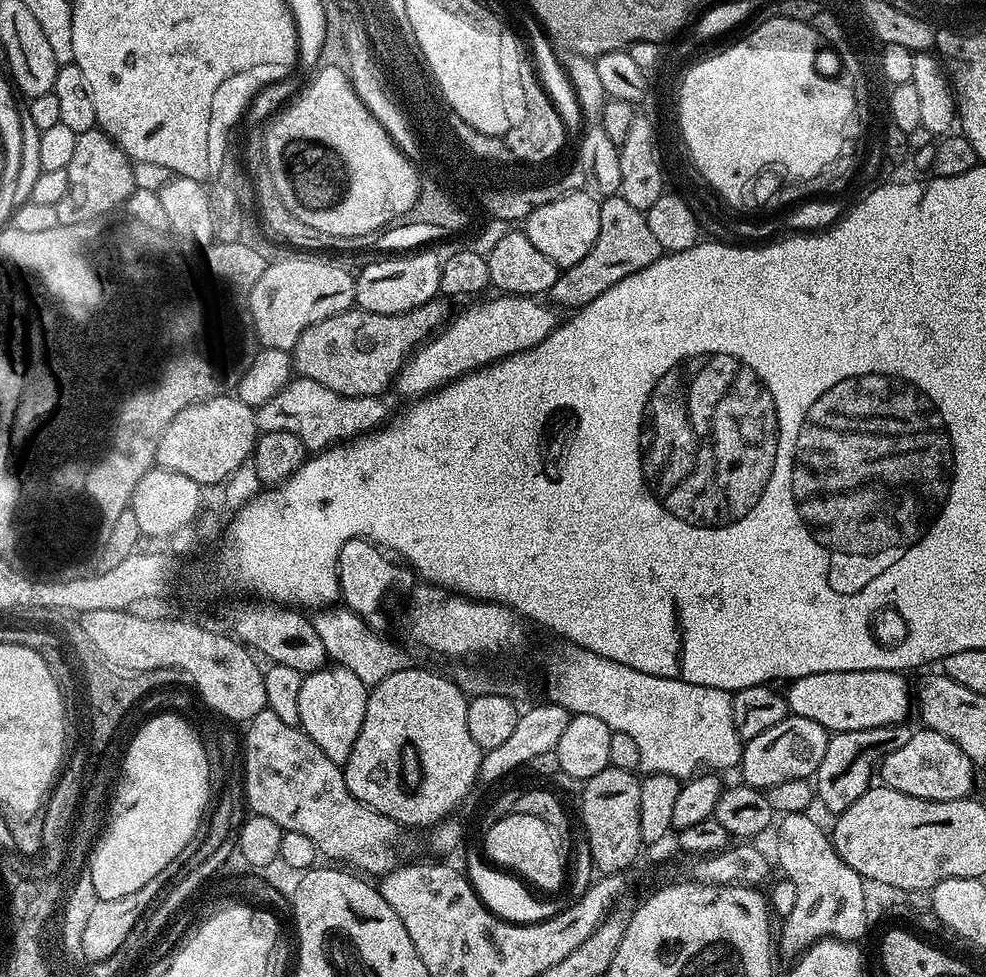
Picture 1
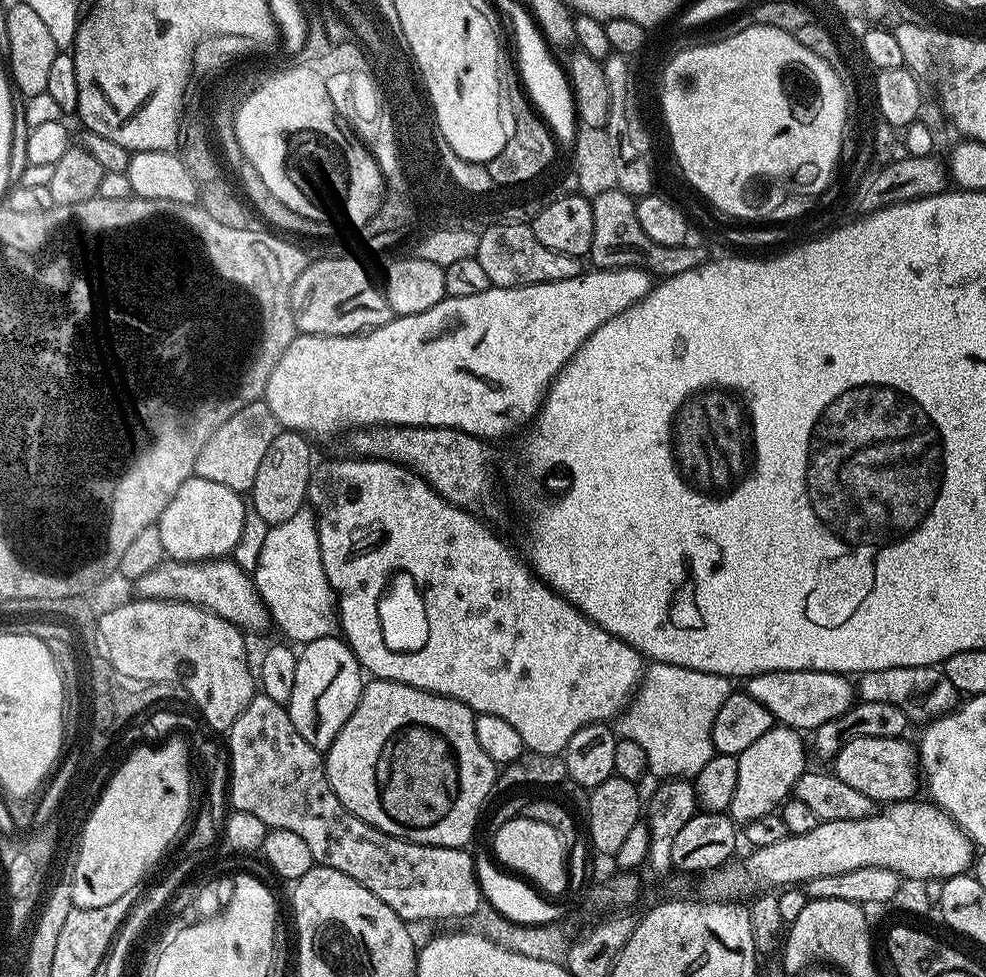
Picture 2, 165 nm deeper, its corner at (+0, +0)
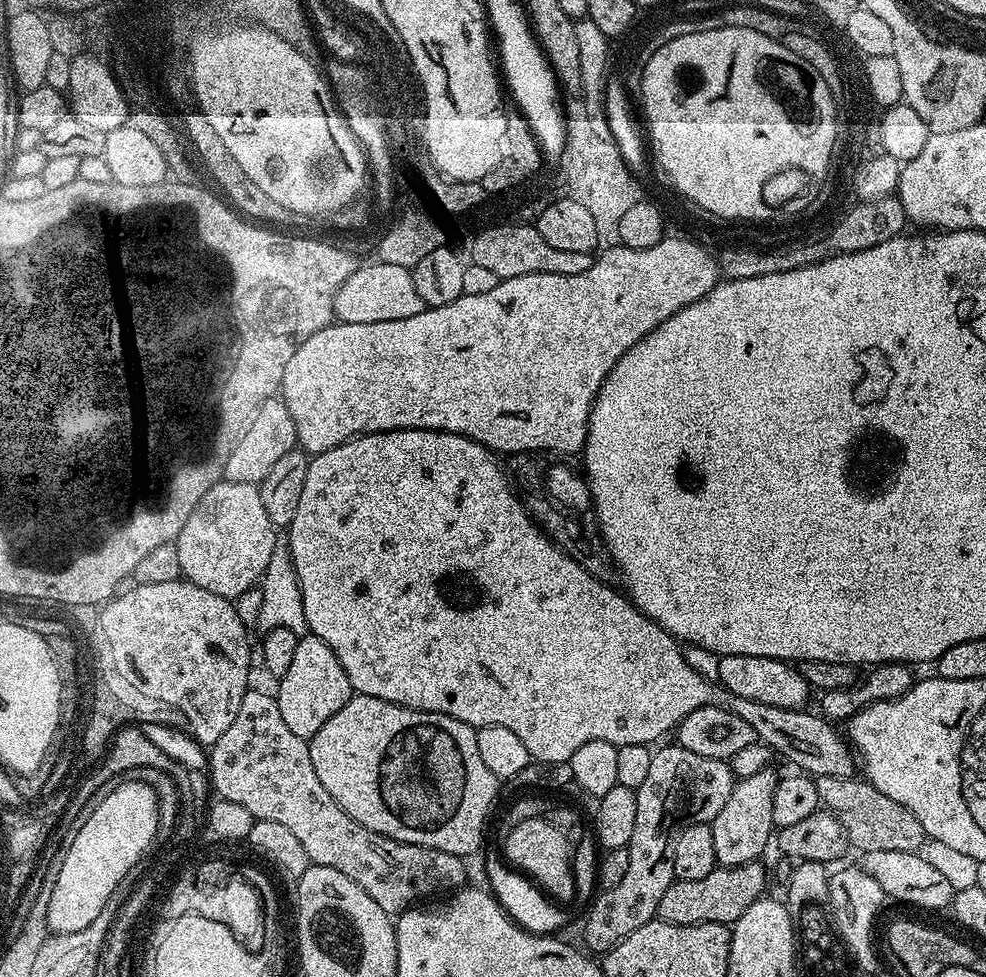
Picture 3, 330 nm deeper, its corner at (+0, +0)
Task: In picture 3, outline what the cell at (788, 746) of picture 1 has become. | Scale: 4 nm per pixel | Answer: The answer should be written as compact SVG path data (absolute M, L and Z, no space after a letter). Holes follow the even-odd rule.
M771 767L759 770L756 774L750 775L744 779L737 779L736 785L732 788L730 798L726 798L726 806L722 806L722 810L718 810L718 814L710 821L710 827L714 834L714 854L716 855L716 863L721 868L733 868L734 866L742 866L743 864L750 864L761 859L760 855L767 850L768 844L770 848L770 841L774 836L774 790L776 789L776 781L778 779L777 773L772 773Z

